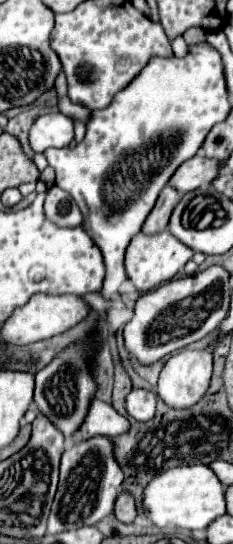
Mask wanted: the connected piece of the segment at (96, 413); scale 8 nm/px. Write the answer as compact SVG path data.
M92 400L88 416L82 424L82 428L74 434L74 440L82 440L84 436L120 436L124 432L128 432L128 420L124 416L120 416L110 404L102 402L102 400Z

